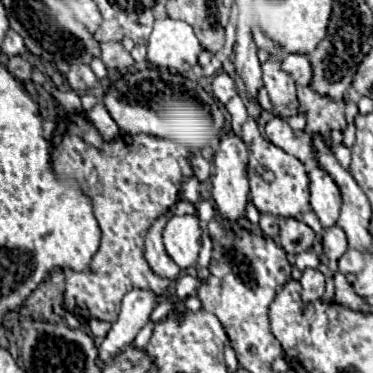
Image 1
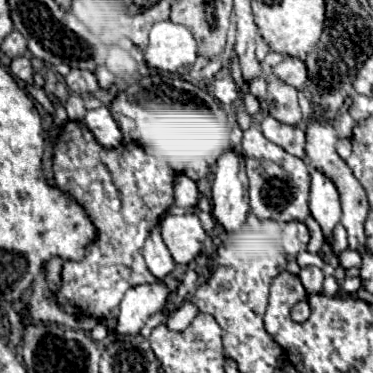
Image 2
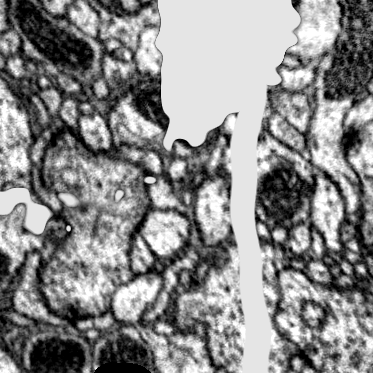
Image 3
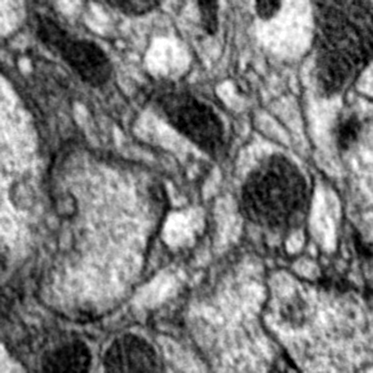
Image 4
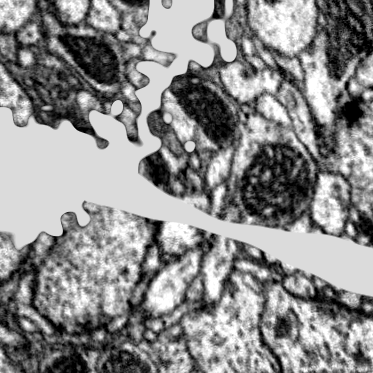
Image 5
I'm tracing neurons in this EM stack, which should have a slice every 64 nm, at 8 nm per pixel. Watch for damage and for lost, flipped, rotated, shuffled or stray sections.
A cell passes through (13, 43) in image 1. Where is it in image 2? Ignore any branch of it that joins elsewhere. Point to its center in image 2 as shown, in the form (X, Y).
(14, 45)

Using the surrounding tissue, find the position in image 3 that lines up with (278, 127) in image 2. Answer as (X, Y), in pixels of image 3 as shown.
(286, 127)

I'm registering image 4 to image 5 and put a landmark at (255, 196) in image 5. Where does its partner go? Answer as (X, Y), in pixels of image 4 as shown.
(252, 205)

